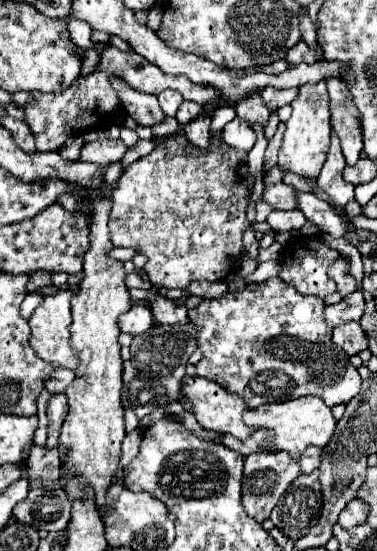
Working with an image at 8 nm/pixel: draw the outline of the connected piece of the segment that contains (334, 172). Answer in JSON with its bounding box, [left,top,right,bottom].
[318,133,354,207]

